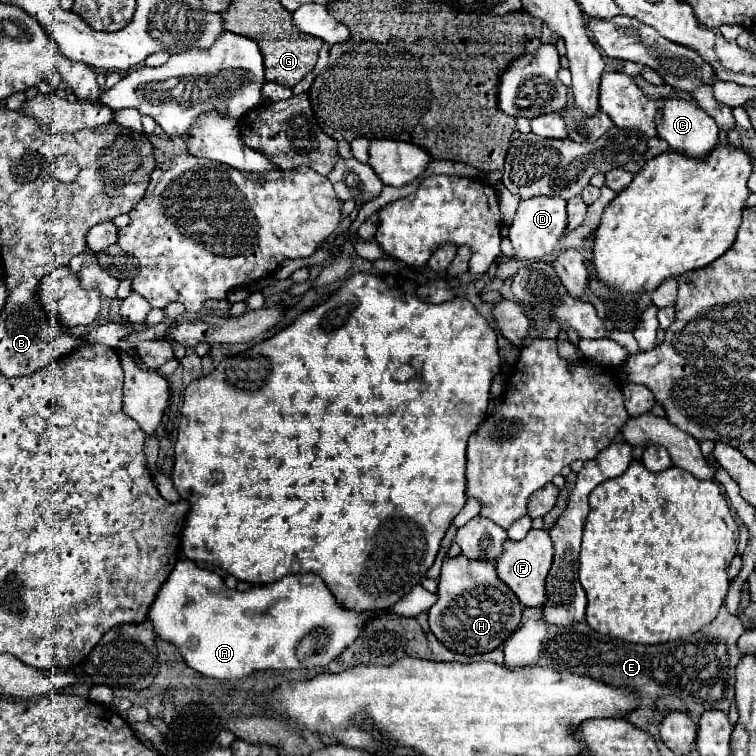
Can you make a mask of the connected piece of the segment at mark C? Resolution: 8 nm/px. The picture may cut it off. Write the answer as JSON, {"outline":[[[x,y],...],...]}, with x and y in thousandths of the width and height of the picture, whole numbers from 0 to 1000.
{"outline":[[[899,124],[878,127],[878,143],[873,146],[868,161],[870,180],[886,190],[886,196],[899,198],[918,209],[931,209],[950,190],[950,167],[923,138],[905,132]]]}

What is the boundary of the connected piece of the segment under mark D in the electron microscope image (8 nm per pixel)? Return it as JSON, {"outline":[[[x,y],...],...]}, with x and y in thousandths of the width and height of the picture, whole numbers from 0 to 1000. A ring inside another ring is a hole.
{"outline":[[[704,259],[688,265],[683,288],[675,299],[675,320],[680,325],[683,344],[714,344],[722,336],[730,336],[738,317],[749,304],[749,265],[741,259]]]}

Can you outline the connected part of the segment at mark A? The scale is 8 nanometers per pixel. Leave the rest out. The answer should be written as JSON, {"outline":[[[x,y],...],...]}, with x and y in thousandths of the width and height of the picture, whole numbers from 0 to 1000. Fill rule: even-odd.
{"outline":[[[238,741],[233,743],[228,759],[222,762],[220,772],[212,778],[201,804],[198,804],[198,812],[196,817],[201,820],[204,831],[206,831],[206,839],[214,844],[214,847],[222,847],[228,849],[243,876],[257,884],[259,889],[265,889],[267,894],[278,894],[278,897],[288,897],[288,899],[307,899],[307,897],[325,897],[331,894],[333,889],[341,889],[341,886],[384,886],[384,884],[418,884],[418,881],[434,881],[437,876],[442,876],[458,857],[463,857],[468,852],[468,847],[476,841],[476,836],[481,833],[481,825],[495,817],[497,810],[495,807],[487,807],[487,810],[471,810],[471,807],[463,807],[463,804],[455,804],[439,783],[434,783],[434,775],[429,772],[429,767],[421,762],[421,759],[413,759],[413,757],[399,757],[399,759],[381,759],[376,765],[370,765],[368,770],[360,770],[360,772],[352,772],[352,775],[339,775],[339,778],[331,778],[325,783],[315,783],[315,780],[304,780],[299,778],[296,767],[286,759],[286,757],[275,757],[275,754],[267,754],[262,751],[257,743],[251,741]]]}

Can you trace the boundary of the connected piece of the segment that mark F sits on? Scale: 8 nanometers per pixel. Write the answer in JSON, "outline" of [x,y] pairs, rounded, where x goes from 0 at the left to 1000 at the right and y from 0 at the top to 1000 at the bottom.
{"outline":[[[701,701],[698,709],[688,717],[680,714],[667,714],[664,730],[656,741],[656,754],[659,762],[667,772],[677,778],[677,783],[685,788],[688,799],[698,804],[717,804],[722,796],[722,762],[730,749],[730,714],[722,701]]]}

